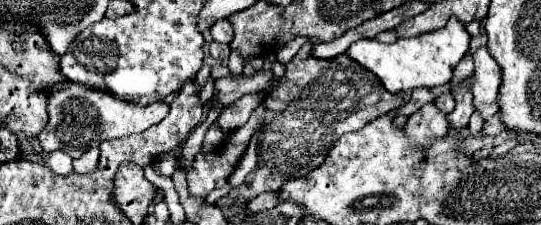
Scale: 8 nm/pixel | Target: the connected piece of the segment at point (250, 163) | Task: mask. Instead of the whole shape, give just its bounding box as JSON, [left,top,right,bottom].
[224,138,256,194]

